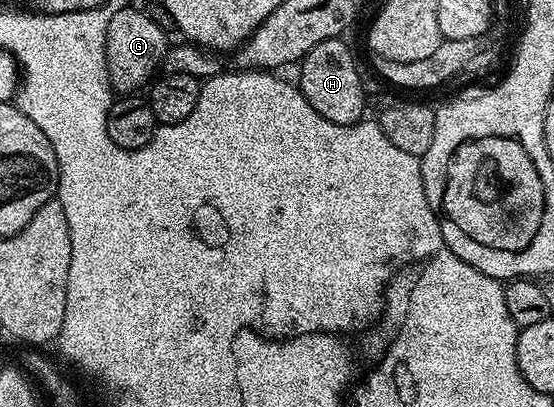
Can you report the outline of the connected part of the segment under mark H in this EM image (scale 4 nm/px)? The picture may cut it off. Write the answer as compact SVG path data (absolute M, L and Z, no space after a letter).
M340 37L322 41L307 51L298 64L300 92L306 101L310 101L310 105L314 105L314 109L318 109L318 113L322 113L322 117L326 117L326 121L334 121L334 125L359 123L365 118L364 83L352 60L352 51L344 41Z

